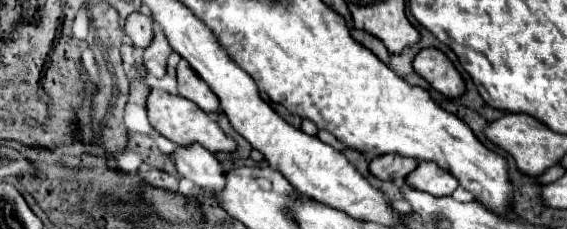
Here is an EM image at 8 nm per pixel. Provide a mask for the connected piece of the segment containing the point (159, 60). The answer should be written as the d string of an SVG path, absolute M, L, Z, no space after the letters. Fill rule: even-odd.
M157 29L155 31L155 37L151 41L151 45L143 51L143 63L147 67L147 71L155 77L155 79L161 79L167 71L167 57L173 53L171 45L167 43L165 35Z

